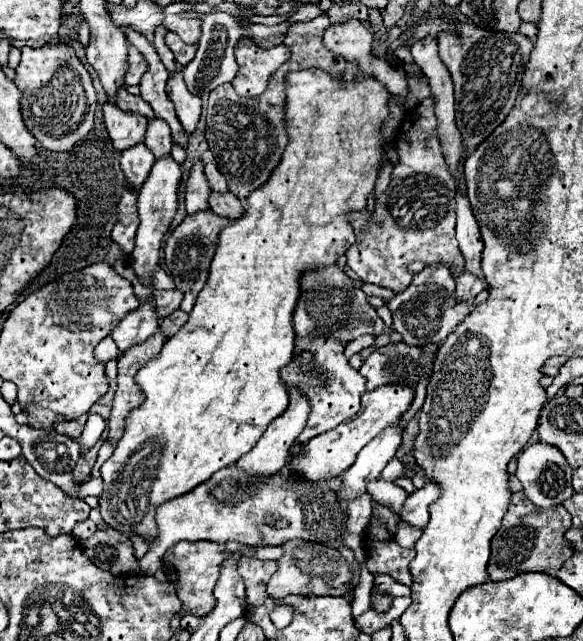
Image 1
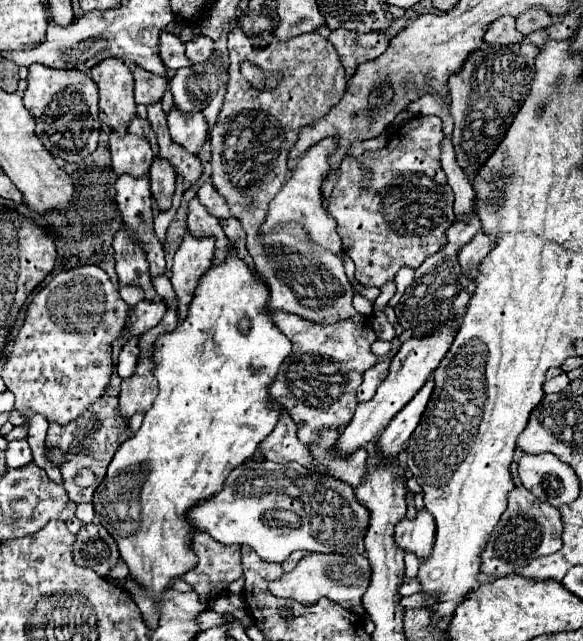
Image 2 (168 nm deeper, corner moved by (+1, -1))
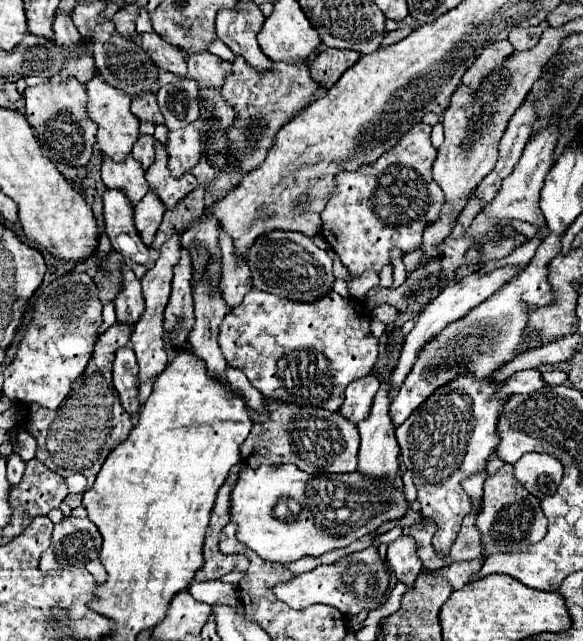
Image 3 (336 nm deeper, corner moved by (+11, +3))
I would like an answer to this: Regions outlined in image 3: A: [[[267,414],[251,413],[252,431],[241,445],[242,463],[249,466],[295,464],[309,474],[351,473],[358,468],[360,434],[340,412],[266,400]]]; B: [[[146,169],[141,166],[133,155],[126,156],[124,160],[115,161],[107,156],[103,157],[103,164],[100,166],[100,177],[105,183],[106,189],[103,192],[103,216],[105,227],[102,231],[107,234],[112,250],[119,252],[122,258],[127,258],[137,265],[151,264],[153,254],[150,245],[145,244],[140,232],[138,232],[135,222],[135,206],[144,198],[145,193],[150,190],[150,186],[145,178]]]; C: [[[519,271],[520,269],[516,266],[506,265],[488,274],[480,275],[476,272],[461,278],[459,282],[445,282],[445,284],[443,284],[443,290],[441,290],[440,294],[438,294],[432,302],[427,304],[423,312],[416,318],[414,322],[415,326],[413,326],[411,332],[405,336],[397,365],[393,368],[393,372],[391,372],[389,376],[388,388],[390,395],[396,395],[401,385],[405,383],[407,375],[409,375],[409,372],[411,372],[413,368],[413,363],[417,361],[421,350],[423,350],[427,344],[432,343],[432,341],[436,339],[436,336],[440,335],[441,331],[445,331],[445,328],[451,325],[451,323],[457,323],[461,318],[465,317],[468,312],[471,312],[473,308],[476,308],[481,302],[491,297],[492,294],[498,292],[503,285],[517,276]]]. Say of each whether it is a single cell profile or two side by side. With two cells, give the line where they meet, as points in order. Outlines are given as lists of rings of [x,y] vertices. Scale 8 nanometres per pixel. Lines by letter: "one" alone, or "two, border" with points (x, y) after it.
A: one
B: two, border (106, 188), (119, 187), (134, 207)
C: one

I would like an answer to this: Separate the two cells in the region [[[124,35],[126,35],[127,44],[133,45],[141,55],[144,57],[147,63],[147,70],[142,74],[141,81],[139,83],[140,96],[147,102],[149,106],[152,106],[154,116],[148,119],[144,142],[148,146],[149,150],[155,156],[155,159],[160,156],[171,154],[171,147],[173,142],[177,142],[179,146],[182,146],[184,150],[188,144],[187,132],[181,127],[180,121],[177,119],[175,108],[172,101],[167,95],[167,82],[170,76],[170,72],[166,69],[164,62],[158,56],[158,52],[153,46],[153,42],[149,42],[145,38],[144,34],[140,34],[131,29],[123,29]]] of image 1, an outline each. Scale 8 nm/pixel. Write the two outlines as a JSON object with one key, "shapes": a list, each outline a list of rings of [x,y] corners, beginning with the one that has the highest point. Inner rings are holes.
{"shapes":[[[[126,28],[123,29],[123,33],[126,35],[127,44],[136,47],[147,63],[147,70],[142,74],[139,83],[139,97],[152,106],[153,114],[157,118],[163,119],[169,125],[173,142],[177,142],[185,150],[188,144],[187,132],[181,127],[166,90],[168,79],[171,77],[170,72],[158,56],[153,42],[149,42],[144,34]]],[[[155,115],[148,119],[143,143],[152,151],[155,159],[171,154],[173,138],[171,130],[169,130],[169,125]]]]}

